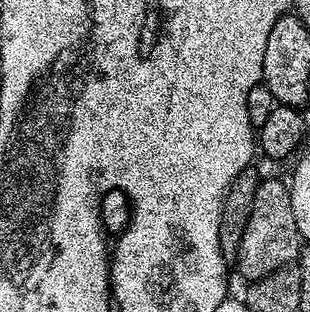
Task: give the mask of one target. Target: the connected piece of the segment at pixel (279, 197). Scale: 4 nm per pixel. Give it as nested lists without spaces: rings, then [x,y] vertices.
[[[264,179],[257,185],[256,192],[252,195],[252,204],[248,207],[248,216],[244,219],[244,228],[240,231],[240,244],[236,247],[239,278],[245,281],[261,279],[293,262],[294,228],[292,211],[288,206],[288,193],[289,188],[285,184],[283,187],[276,179]]]

